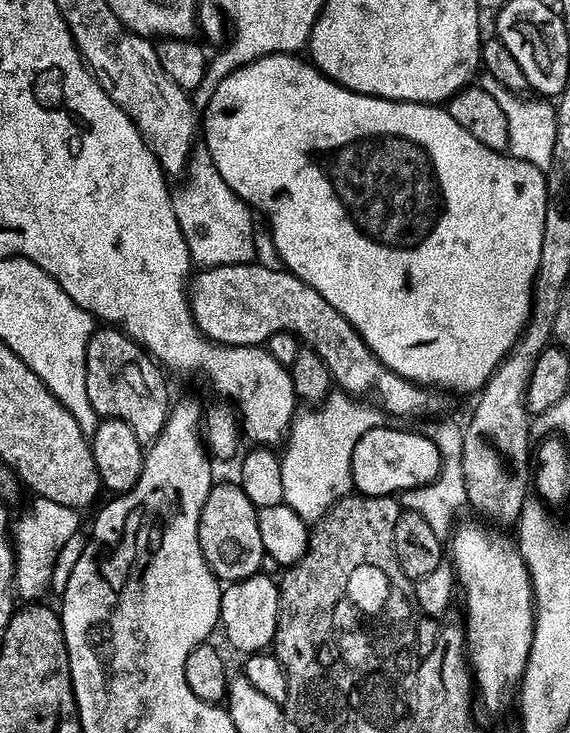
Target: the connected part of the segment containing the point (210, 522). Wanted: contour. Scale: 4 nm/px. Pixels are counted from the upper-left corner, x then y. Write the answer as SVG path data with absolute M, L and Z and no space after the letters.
M213 483L206 498L206 506L202 506L198 522L198 542L210 570L221 582L250 578L263 569L260 567L266 564L266 557L262 534L258 530L258 510L250 502L250 498L246 498L239 483Z

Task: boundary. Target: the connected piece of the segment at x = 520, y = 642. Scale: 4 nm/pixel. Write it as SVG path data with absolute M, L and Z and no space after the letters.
M460 524L451 533L450 561L455 569L455 583L461 589L464 587L462 623L474 688L479 699L480 696L484 699L485 706L496 712L508 696L508 687L524 678L534 634L536 604L532 600L528 567L515 539L500 540L492 534L491 527L480 524Z

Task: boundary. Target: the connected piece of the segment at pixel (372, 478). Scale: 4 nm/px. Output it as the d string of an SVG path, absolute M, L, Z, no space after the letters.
M381 426L366 430L358 438L352 455L352 483L357 493L365 496L390 496L422 487L440 475L440 447L431 435L407 432L404 428Z

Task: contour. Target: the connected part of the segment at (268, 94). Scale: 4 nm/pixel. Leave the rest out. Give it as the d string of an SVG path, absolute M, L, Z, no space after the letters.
M275 52L273 56L259 56L252 64L244 64L241 68L231 69L222 82L218 83L214 98L209 101L209 105L206 106L202 113L202 144L208 148L214 166L218 168L218 172L225 179L226 185L230 186L230 190L238 198L244 200L252 210L255 210L257 213L259 211L265 212L268 215L266 224L272 233L272 241L280 255L281 265L287 271L291 272L292 275L297 276L302 282L306 282L314 290L318 290L318 294L322 294L322 298L326 298L326 302L330 302L330 306L334 306L334 310L341 312L358 330L360 337L372 347L372 352L375 353L376 357L383 364L397 372L402 378L414 381L415 384L439 386L441 389L451 390L453 393L472 391L472 393L475 393L477 390L483 388L484 383L495 374L496 367L508 355L509 350L514 346L514 342L520 337L521 332L524 331L524 326L528 323L528 317L532 314L532 293L536 283L536 271L540 266L540 259L542 258L542 232L546 226L548 182L545 173L541 169L534 167L530 162L519 160L517 156L505 154L504 152L495 152L494 150L490 150L490 146L482 146L482 142L478 142L478 138L474 138L474 134L470 134L470 130L458 126L458 122L454 122L454 118L450 118L447 107L435 104L406 102L405 100L383 100L377 96L367 96L361 92L351 92L349 88L344 88L340 84L334 83L315 64L309 62L307 59L304 59L305 61L299 60L300 58L296 54Z

